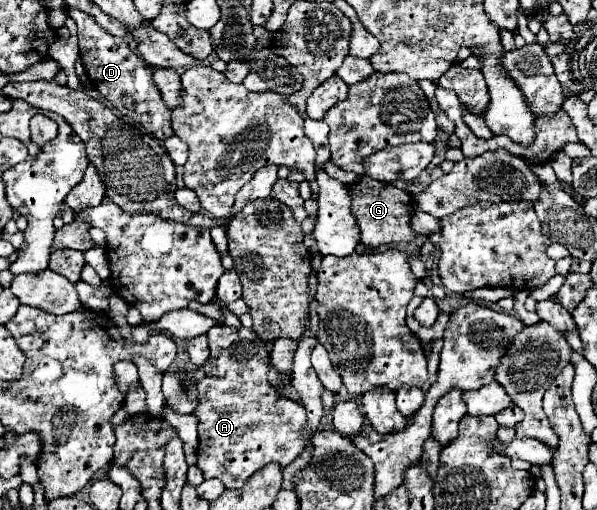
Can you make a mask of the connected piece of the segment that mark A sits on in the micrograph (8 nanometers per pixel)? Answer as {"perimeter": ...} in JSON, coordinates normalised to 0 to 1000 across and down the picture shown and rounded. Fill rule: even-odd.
{"perimeter":[[[362,637],[348,653],[348,676],[352,676],[352,708],[345,716],[335,716],[322,731],[322,755],[332,767],[332,794],[322,806],[322,814],[332,822],[332,916],[342,927],[342,939],[365,935],[379,959],[405,959],[409,947],[419,939],[422,927],[439,920],[442,912],[462,904],[472,916],[486,912],[503,884],[509,880],[519,853],[503,853],[513,810],[509,794],[486,782],[466,782],[459,759],[449,747],[449,684],[442,676],[446,669],[432,665],[425,645],[412,641],[382,641],[382,637]]]}

